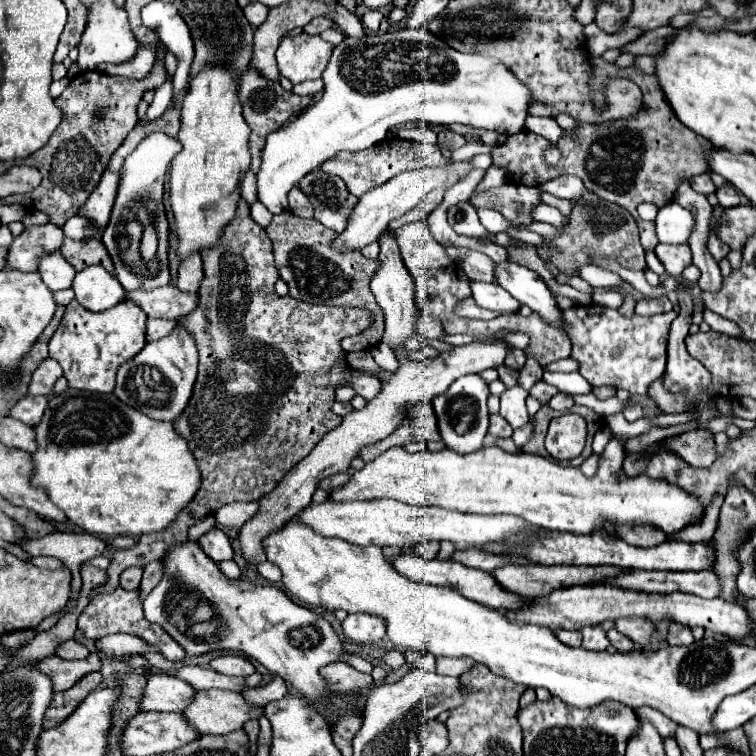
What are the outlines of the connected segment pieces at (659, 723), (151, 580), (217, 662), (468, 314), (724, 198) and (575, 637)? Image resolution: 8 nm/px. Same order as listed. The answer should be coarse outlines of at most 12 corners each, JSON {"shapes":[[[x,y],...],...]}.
{"shapes":[[[640,708],[662,738],[674,738],[678,724],[656,708]],[[162,564],[144,566],[140,602],[160,582]],[[240,654],[210,660],[214,672],[250,676],[252,664]],[[462,300],[456,314],[490,320],[500,314],[480,308],[474,300]],[[728,182],[716,190],[722,208],[740,204],[738,190]],[[558,630],[556,638],[572,648],[580,646],[582,632]]]}

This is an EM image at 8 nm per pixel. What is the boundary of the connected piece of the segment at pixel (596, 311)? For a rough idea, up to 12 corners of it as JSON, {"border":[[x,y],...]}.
{"border":[[562,312],[572,360],[596,386],[646,394],[676,312]]}

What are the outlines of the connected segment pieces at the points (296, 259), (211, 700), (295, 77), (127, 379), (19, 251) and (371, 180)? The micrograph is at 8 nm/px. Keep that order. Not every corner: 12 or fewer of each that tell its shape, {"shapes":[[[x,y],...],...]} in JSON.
{"shapes":[[[290,210],[266,232],[292,298],[372,312],[344,352],[380,342],[384,314],[370,292],[378,268],[336,252],[336,232]],[[200,690],[182,712],[200,734],[228,734],[260,714],[242,694]],[[306,32],[286,36],[278,70],[292,84],[320,78],[334,46]],[[174,328],[124,362],[114,394],[160,422],[192,398],[198,350]],[[56,224],[24,228],[10,244],[6,270],[36,270],[38,256],[58,250]],[[388,138],[318,170],[354,196],[406,170],[448,166],[438,146]]]}

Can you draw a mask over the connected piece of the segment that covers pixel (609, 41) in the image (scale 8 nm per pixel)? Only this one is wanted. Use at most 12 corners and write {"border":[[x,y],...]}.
{"border":[[594,22],[584,26],[590,56],[622,48],[642,34],[636,28],[606,34]]}

